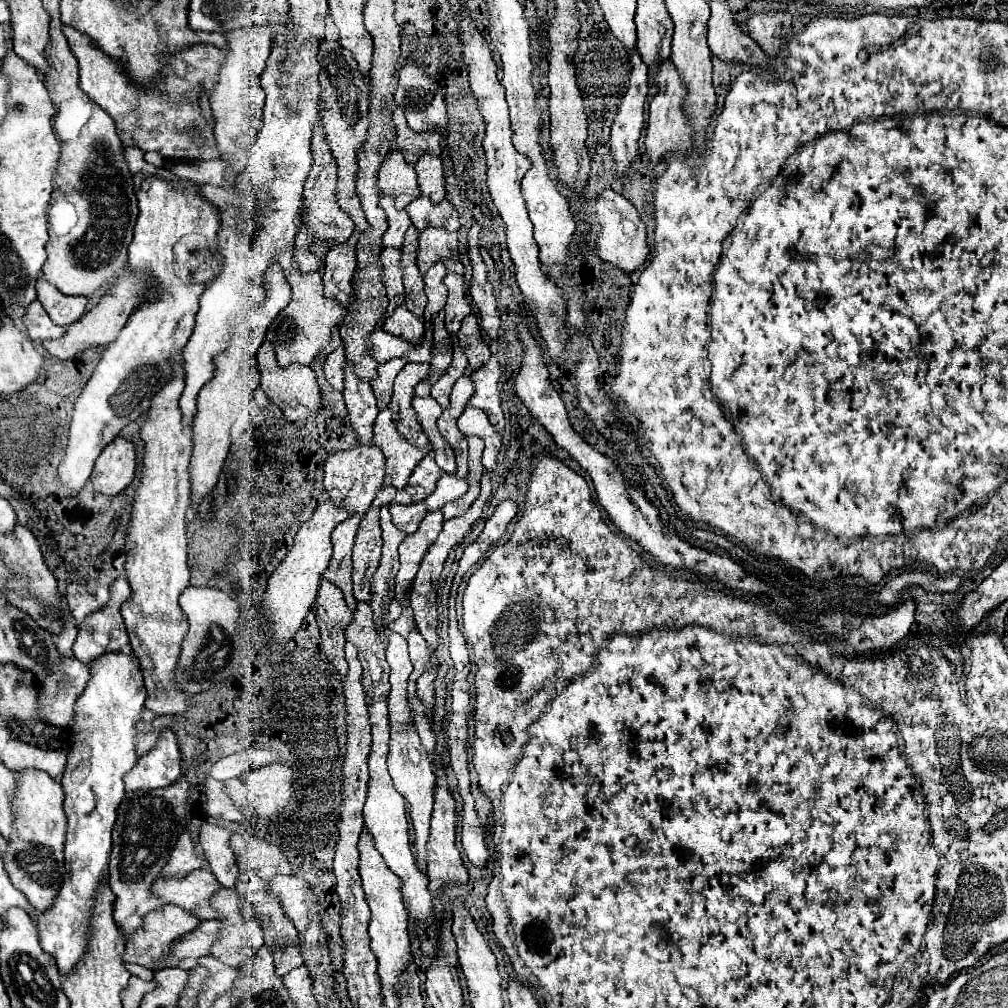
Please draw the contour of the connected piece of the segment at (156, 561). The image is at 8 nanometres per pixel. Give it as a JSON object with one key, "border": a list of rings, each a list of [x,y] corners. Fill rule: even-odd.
{"border":[[[174,361],[174,375],[162,391],[154,395],[148,417],[142,423],[140,437],[144,441],[144,469],[140,485],[134,493],[132,519],[126,531],[126,579],[132,587],[130,599],[122,605],[122,617],[128,629],[130,645],[140,661],[148,699],[146,707],[156,715],[176,715],[190,707],[190,697],[184,695],[176,681],[174,669],[180,655],[180,645],[188,633],[188,621],[178,605],[178,595],[190,585],[186,565],[186,509],[190,503],[188,465],[192,443],[182,429],[182,413],[178,399],[184,389],[184,371]]]}

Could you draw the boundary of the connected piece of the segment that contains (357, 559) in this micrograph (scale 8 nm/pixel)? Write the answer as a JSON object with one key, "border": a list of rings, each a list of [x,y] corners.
{"border":[[[384,487],[378,491],[376,499],[372,501],[368,513],[360,521],[360,529],[354,543],[354,571],[352,571],[352,583],[354,583],[354,597],[358,601],[370,599],[370,579],[378,567],[380,561],[380,549],[382,549],[382,537],[380,537],[380,507],[390,505],[394,501],[396,489]]]}

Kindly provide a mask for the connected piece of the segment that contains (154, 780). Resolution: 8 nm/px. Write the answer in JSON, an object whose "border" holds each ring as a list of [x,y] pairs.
{"border":[[[170,729],[160,731],[160,737],[154,747],[136,761],[130,773],[126,773],[126,791],[152,791],[172,785],[182,775],[180,761],[182,757],[176,743],[176,735]]]}

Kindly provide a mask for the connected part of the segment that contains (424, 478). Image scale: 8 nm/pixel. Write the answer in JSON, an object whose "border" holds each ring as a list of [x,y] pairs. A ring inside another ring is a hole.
{"border":[[[430,451],[422,461],[420,465],[416,466],[414,473],[410,475],[408,479],[408,485],[406,485],[406,491],[412,495],[412,501],[418,503],[418,501],[424,501],[436,487],[438,483],[438,477],[442,477],[444,471],[440,469],[438,473],[438,465],[434,461],[434,453]]]}

